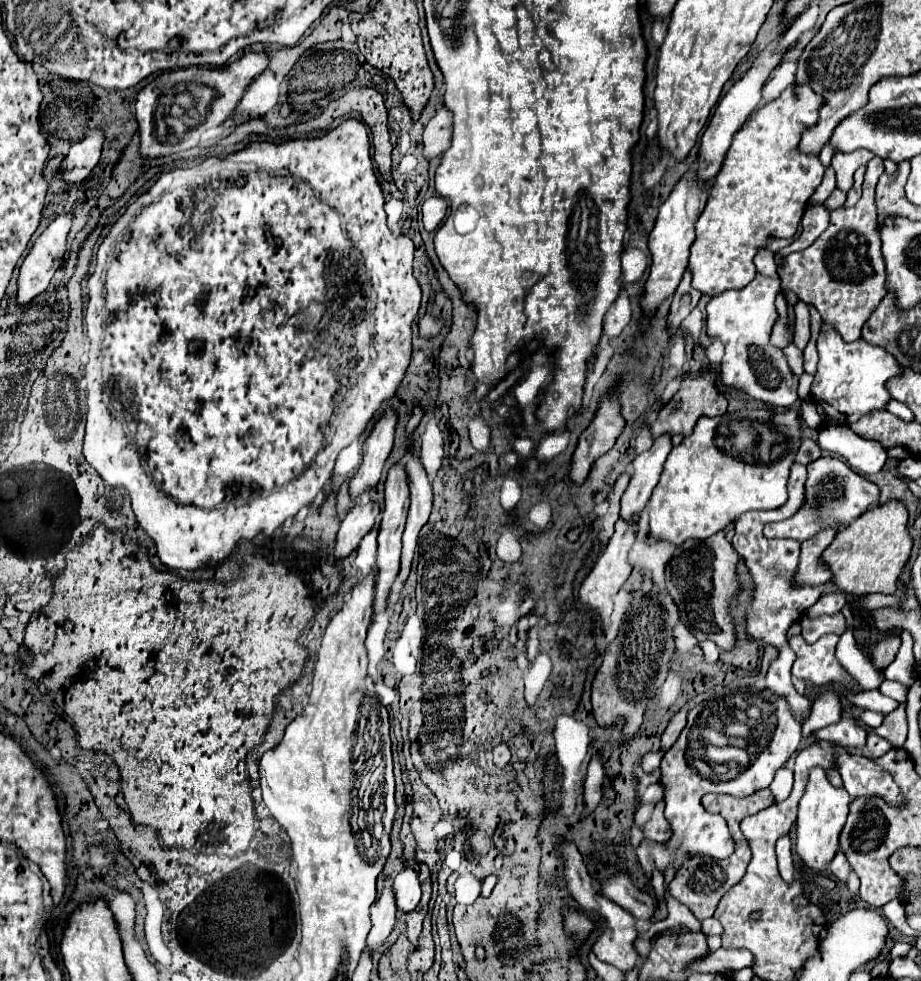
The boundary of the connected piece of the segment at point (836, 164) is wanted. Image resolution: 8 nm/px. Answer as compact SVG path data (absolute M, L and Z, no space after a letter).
M858 149L854 153L836 153L831 161L836 176L836 187L842 191L850 191L850 187L854 183L854 171L862 163L866 165L866 161L870 161L872 157L874 157L874 153L870 153L866 149Z

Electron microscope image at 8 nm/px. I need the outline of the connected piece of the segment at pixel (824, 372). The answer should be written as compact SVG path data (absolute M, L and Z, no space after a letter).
M822 323L816 349L820 359L810 395L814 403L824 409L824 415L850 425L874 409L884 409L884 405L890 401L890 393L886 389L888 379L902 375L902 367L886 349L870 345L864 339L846 343L828 323Z

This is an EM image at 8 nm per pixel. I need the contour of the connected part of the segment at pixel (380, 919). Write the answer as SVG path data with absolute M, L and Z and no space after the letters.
M386 877L386 885L370 911L372 911L372 931L368 935L368 945L376 949L390 935L398 913L398 907L394 905L394 889L390 877Z

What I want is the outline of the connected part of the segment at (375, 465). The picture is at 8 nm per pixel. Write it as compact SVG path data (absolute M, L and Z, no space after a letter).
M386 409L382 413L382 417L376 421L372 433L368 435L368 439L364 443L362 465L360 465L358 473L354 475L354 479L350 481L350 495L354 501L366 487L376 487L376 483L380 481L384 463L394 445L396 419L398 419L398 413L394 409Z

